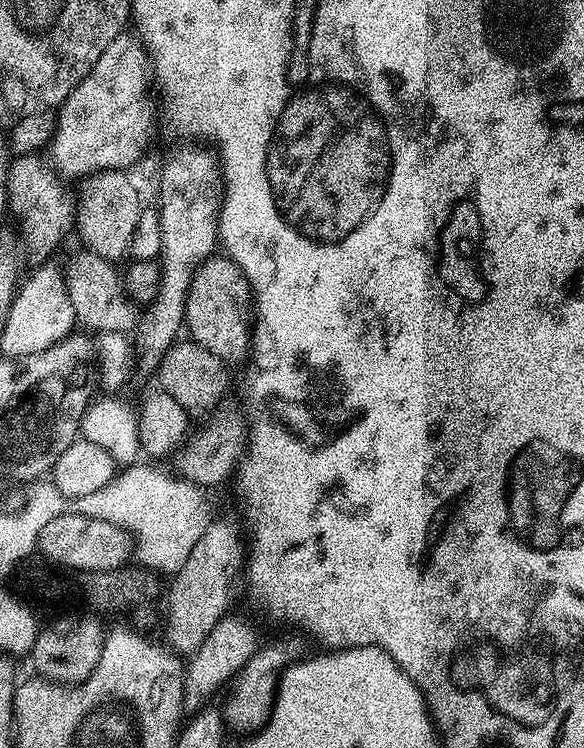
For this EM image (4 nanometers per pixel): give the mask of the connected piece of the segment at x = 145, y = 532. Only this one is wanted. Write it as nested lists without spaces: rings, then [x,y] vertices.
[[[137,462],[129,465],[105,488],[86,494],[86,498],[78,502],[78,511],[82,516],[110,520],[120,528],[127,528],[133,537],[138,538],[139,551],[140,548],[144,551],[143,563],[149,569],[174,574],[186,566],[190,550],[198,546],[198,538],[202,538],[206,526],[214,519],[214,511],[208,505],[209,493],[203,487],[171,471],[163,472],[160,466],[148,464]]]

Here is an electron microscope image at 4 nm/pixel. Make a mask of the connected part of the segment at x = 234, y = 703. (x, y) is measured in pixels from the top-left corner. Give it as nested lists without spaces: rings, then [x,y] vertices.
[[[289,632],[272,641],[265,643],[257,649],[255,655],[251,656],[246,666],[242,668],[239,675],[234,678],[231,692],[226,704],[222,706],[223,716],[227,725],[232,725],[244,732],[259,731],[268,723],[272,715],[273,706],[276,703],[276,692],[279,688],[279,679],[291,663],[299,663],[306,655],[307,639],[296,632]]]

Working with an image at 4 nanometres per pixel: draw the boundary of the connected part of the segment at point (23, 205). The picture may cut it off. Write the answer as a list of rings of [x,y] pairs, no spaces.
[[[39,155],[17,156],[11,161],[8,170],[8,203],[10,210],[21,220],[24,240],[32,251],[36,262],[44,262],[56,248],[56,243],[74,228],[76,200],[68,193],[69,186],[51,163],[40,161]]]

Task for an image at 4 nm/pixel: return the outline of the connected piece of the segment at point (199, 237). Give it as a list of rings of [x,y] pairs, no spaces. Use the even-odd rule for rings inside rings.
[[[180,146],[184,148],[176,148],[164,160],[164,165],[160,168],[160,204],[158,203],[158,211],[160,213],[160,225],[162,226],[162,246],[160,247],[159,266],[160,266],[160,285],[156,291],[156,297],[152,299],[151,304],[143,309],[142,315],[139,317],[138,323],[134,329],[134,347],[138,353],[138,364],[142,369],[155,369],[159,365],[160,360],[168,353],[168,349],[172,347],[174,341],[181,335],[184,323],[184,307],[186,306],[186,298],[188,297],[188,287],[192,281],[192,276],[196,273],[196,265],[201,264],[203,260],[213,255],[218,248],[218,233],[220,230],[220,204],[224,200],[224,177],[220,170],[220,162],[215,151],[207,152],[204,148],[188,148],[192,146]]]

